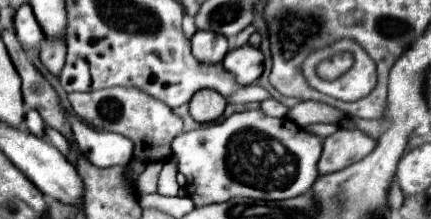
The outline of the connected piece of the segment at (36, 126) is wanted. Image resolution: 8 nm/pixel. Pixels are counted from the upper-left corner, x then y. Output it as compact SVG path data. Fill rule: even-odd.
M34 109L26 111L26 127L30 133L34 133L36 137L46 137L46 123L42 121L40 113Z

